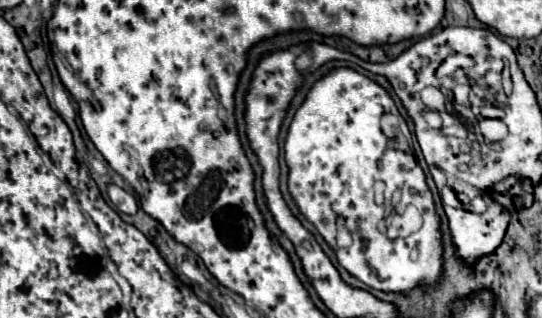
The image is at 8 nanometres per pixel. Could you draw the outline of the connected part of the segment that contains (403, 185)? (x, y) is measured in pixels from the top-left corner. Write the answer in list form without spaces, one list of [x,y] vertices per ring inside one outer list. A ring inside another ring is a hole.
[[[352,67],[330,69],[310,87],[302,105],[296,109],[284,143],[284,159],[288,165],[288,191],[292,199],[300,213],[334,249],[338,263],[372,289],[384,293],[408,293],[414,287],[440,285],[444,269],[442,229],[432,191],[414,153],[390,145],[390,137],[382,131],[380,119],[386,113],[398,117],[402,135],[410,139],[412,135],[404,117],[382,85]],[[394,179],[400,189],[398,207],[408,203],[416,205],[422,211],[424,227],[406,239],[390,241],[382,225],[384,205],[376,205],[372,185],[384,181],[384,195],[390,203]],[[338,219],[344,221],[346,231],[354,237],[354,245],[348,249],[336,247]]]

